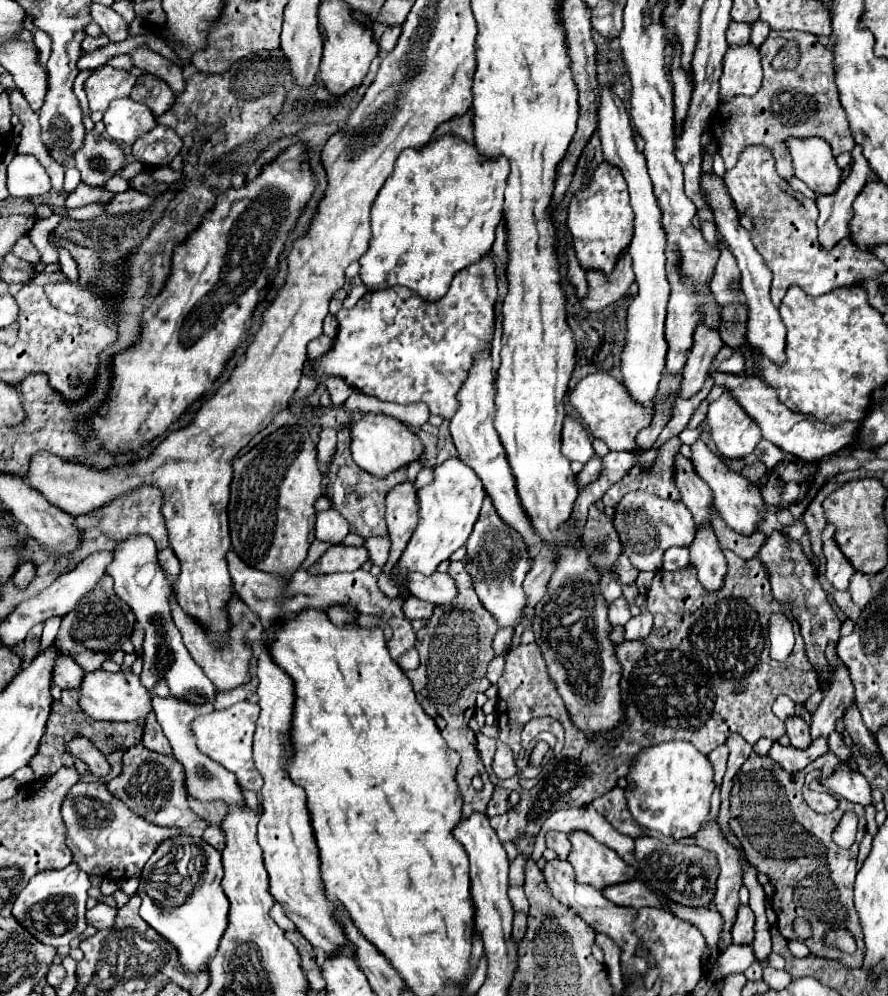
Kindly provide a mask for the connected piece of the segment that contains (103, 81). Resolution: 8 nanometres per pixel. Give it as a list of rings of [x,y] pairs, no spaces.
[[[110,65],[98,67],[84,85],[88,103],[90,103],[90,111],[104,113],[108,109],[110,101],[114,101],[118,97],[128,97],[134,83],[136,83],[136,77],[130,71],[114,69]]]

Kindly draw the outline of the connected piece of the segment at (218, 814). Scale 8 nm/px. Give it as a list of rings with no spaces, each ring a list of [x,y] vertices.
[[[188,793],[188,805],[190,805],[190,809],[192,809],[200,819],[206,819],[206,821],[210,821],[212,825],[220,827],[220,821],[222,821],[224,811],[226,811],[224,801],[198,801],[198,799],[194,799],[194,797]]]

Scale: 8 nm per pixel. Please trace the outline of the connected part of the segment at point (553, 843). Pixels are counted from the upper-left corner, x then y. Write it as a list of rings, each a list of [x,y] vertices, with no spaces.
[[[548,831],[548,833],[546,833],[546,845],[558,853],[558,859],[566,859],[566,857],[568,857],[570,841],[568,841],[568,835],[566,835],[566,833]]]

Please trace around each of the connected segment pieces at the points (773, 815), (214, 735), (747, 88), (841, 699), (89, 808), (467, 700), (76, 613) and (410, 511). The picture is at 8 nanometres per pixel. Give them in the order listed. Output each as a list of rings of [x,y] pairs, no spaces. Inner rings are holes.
[[[752,753],[734,779],[734,789],[730,795],[730,827],[740,839],[750,863],[760,873],[766,873],[770,883],[776,887],[776,895],[772,897],[772,909],[778,917],[778,929],[782,937],[788,941],[798,939],[792,929],[792,921],[796,917],[806,917],[812,923],[812,939],[806,939],[804,943],[814,955],[842,959],[844,965],[860,969],[866,945],[858,913],[854,909],[854,877],[858,873],[858,845],[866,833],[864,809],[840,797],[840,807],[836,811],[820,815],[812,811],[802,799],[802,785],[806,773],[814,769],[828,769],[830,775],[830,771],[834,771],[838,763],[840,759],[834,753],[826,753],[806,769],[798,773],[788,773],[780,765],[776,765],[776,761],[772,761],[768,755],[760,757]],[[848,811],[854,811],[858,815],[858,835],[850,849],[842,849],[834,843],[832,833],[838,827],[842,815]],[[830,927],[846,927],[856,939],[856,953],[846,955],[840,949],[826,945],[824,937]]]
[[[240,701],[224,711],[214,711],[210,715],[196,717],[192,721],[192,731],[196,737],[198,749],[206,753],[210,759],[214,759],[216,763],[224,765],[228,771],[232,771],[244,789],[252,789],[256,793],[262,787],[262,777],[256,771],[254,759],[252,759],[252,735],[254,735],[258,713],[260,713],[260,707],[256,703]]]
[[[752,43],[732,45],[724,57],[724,73],[720,77],[720,101],[734,95],[754,95],[762,87],[760,49]]]
[[[828,643],[826,647],[826,661],[832,667],[832,677],[830,677],[830,689],[824,693],[824,699],[818,707],[818,711],[812,713],[812,725],[810,733],[812,739],[824,735],[828,737],[834,731],[836,719],[844,715],[848,707],[854,705],[854,685],[850,681],[848,667],[836,653],[836,643]]]
[[[78,781],[66,795],[62,803],[62,819],[66,825],[66,843],[74,855],[74,861],[88,875],[112,877],[116,881],[136,877],[144,863],[156,851],[156,845],[168,837],[180,833],[178,829],[158,827],[136,813],[132,813],[120,799],[108,793],[102,783],[82,783]]]
[[[462,561],[450,563],[448,575],[454,579],[458,587],[458,597],[446,605],[436,605],[434,615],[416,633],[420,665],[414,671],[406,671],[406,675],[412,681],[414,691],[422,693],[426,699],[432,699],[438,707],[440,717],[446,721],[442,737],[448,743],[448,747],[458,751],[462,757],[456,781],[464,795],[464,817],[470,817],[474,811],[486,813],[486,805],[496,789],[496,785],[488,779],[488,773],[482,765],[480,753],[476,749],[476,737],[468,729],[468,721],[474,717],[476,711],[478,683],[482,677],[486,677],[486,667],[494,657],[492,637],[498,627],[496,619],[484,609],[484,605],[476,597],[476,591],[472,589],[472,577],[468,577],[468,573],[464,571],[464,563]],[[476,773],[480,773],[484,781],[484,791],[476,791],[470,783]]]
[[[104,575],[92,591],[88,591],[78,605],[62,617],[60,631],[56,635],[56,649],[62,655],[72,657],[84,671],[100,669],[102,661],[110,659],[114,651],[120,649],[122,641],[126,641],[136,625],[136,617],[126,601],[116,597],[112,589],[112,577]]]
[[[404,481],[402,485],[396,485],[392,493],[386,497],[386,525],[390,535],[390,557],[384,565],[384,573],[392,577],[392,569],[398,563],[402,551],[406,549],[414,527],[416,527],[418,515],[416,515],[416,489],[414,483]]]

